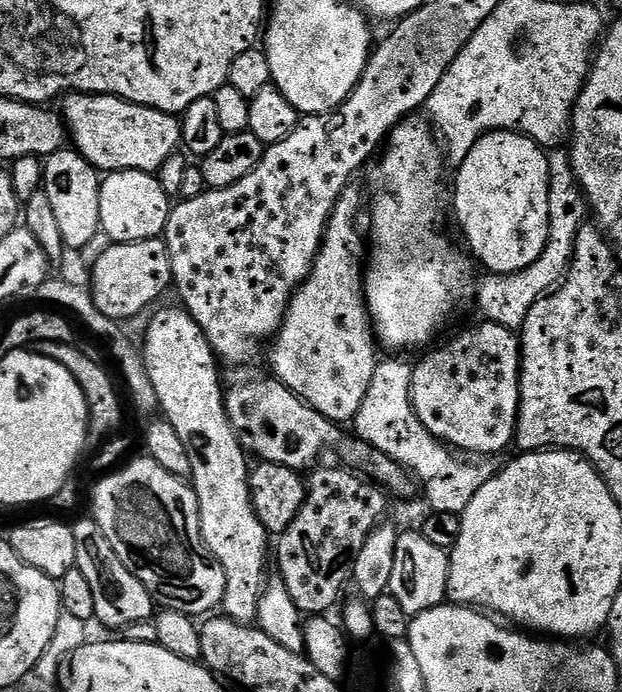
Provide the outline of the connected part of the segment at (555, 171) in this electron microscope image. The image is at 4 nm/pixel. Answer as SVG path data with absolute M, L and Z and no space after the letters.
M565 147L549 151L547 206L548 240L538 260L525 271L516 272L514 275L487 277L488 280L484 281L478 290L478 304L485 315L483 317L489 323L501 325L515 332L519 331L523 327L530 306L541 296L555 289L568 270L577 232L583 225L582 218L587 217L588 207L573 174L571 153Z

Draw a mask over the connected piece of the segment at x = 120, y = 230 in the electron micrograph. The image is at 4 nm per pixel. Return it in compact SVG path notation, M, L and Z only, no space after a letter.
M110 172L100 181L100 230L109 236L111 243L125 244L163 237L172 209L166 190L162 190L159 179L151 172Z

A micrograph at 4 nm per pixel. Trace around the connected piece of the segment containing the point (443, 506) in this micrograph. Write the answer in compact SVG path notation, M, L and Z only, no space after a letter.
M381 359L377 363L374 378L370 378L370 390L366 390L362 406L358 406L354 435L411 472L422 489L422 496L424 492L432 503L431 511L459 516L470 506L470 498L496 475L498 468L488 458L465 458L422 426L412 405L412 369L413 365L404 360Z

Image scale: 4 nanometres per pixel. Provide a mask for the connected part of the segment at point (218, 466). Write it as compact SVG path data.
M175 307L151 313L152 321L149 322L148 329L144 332L144 344L142 343L144 365L150 374L150 382L154 382L154 394L159 411L164 411L161 412L163 419L169 420L174 430L178 430L178 438L182 438L182 446L186 446L186 454L190 454L190 470L192 471L190 483L192 491L196 494L200 511L202 538L210 554L220 562L226 574L223 615L231 616L232 619L239 620L242 624L252 624L256 620L256 608L259 606L266 577L269 575L270 534L257 518L252 505L248 485L249 457L238 442L228 421L226 388L225 385L220 385L221 365L218 363L216 351L210 346L202 326L194 322L192 315L185 312L183 307Z

